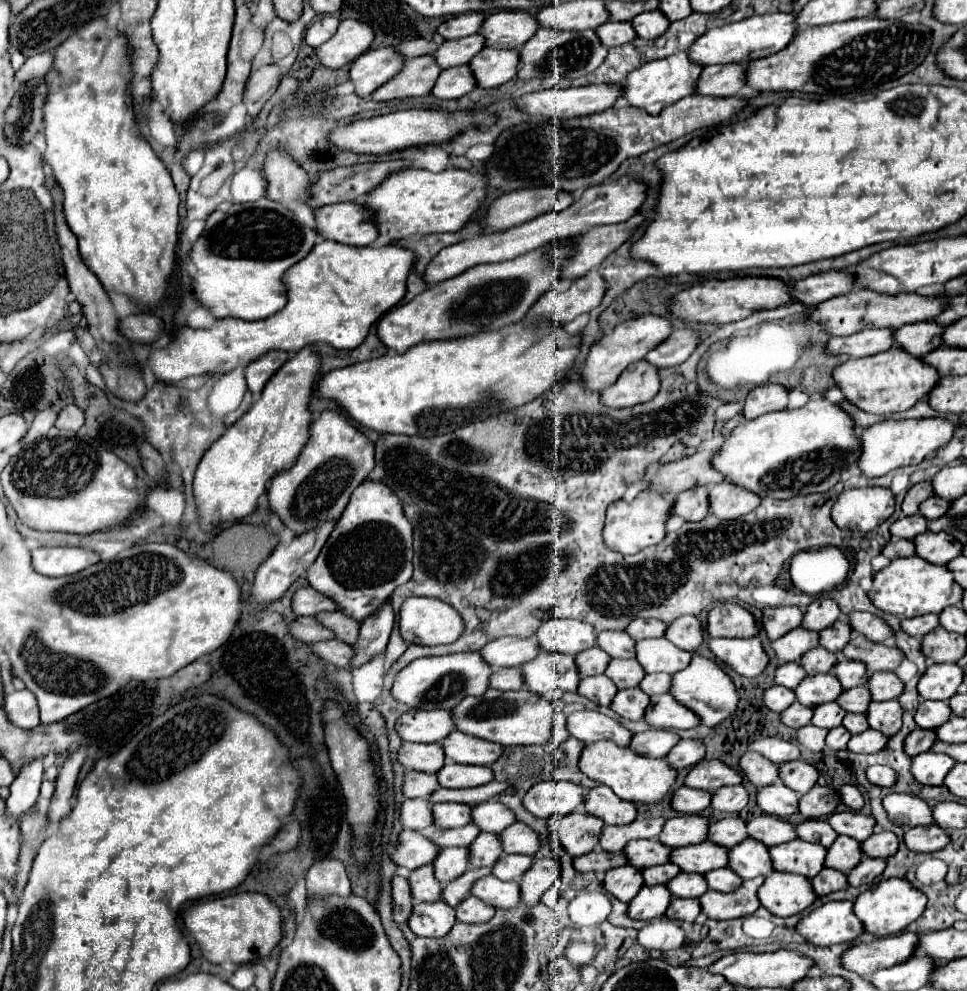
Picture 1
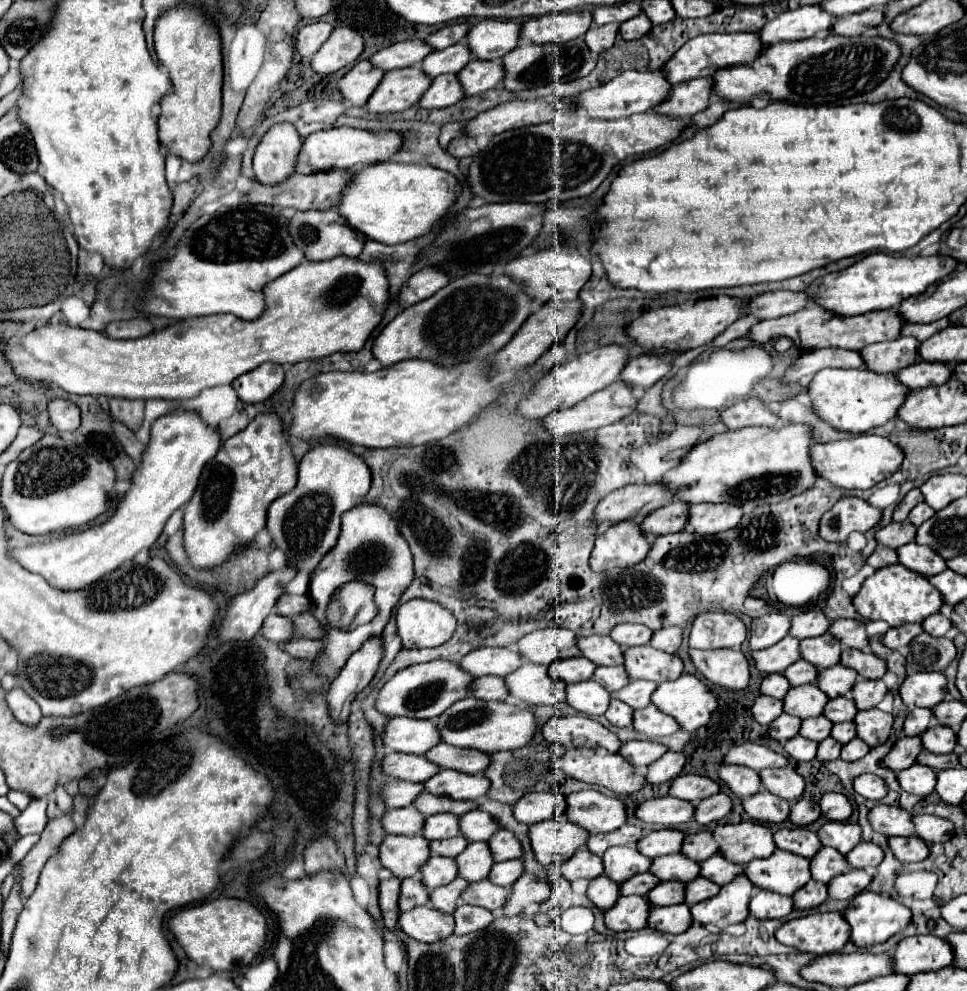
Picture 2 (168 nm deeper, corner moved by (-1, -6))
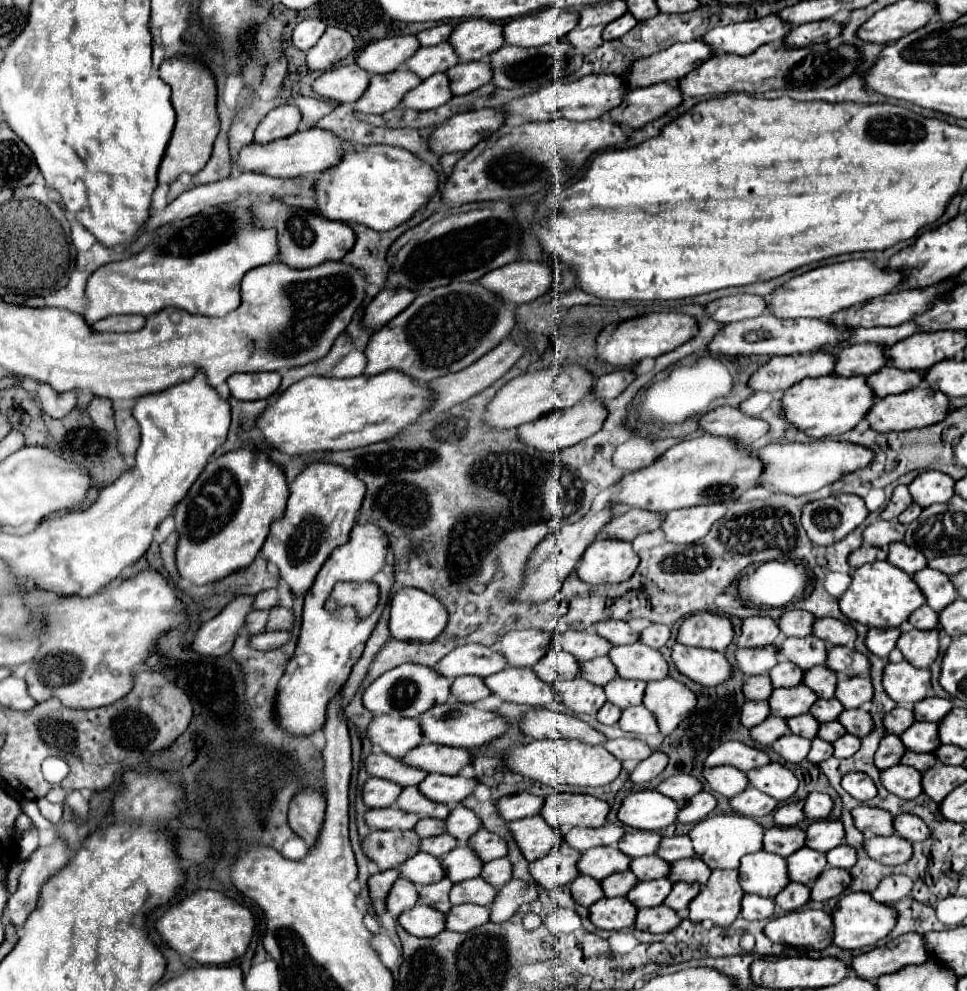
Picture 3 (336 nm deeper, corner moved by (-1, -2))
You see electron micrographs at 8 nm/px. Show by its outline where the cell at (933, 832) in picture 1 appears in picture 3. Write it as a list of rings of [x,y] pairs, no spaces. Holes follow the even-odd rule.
[[[894,834],[894,836],[874,836],[870,840],[864,840],[864,848],[866,852],[888,866],[896,866],[896,864],[904,864],[912,858],[912,842],[902,840],[902,836]]]

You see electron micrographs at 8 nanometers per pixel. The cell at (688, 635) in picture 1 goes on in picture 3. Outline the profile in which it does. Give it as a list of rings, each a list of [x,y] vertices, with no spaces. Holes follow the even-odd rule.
[[[652,624],[652,626],[648,626],[648,628],[640,634],[640,642],[644,642],[644,644],[650,646],[650,648],[660,650],[660,648],[668,642],[670,632],[672,632],[672,628],[666,626],[666,624]]]

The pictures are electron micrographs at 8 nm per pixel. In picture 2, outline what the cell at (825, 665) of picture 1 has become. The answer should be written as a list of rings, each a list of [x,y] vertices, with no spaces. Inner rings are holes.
[[[796,660],[792,666],[784,670],[784,676],[788,678],[790,686],[800,686],[800,684],[816,682],[818,670],[812,664],[806,664],[806,660]]]

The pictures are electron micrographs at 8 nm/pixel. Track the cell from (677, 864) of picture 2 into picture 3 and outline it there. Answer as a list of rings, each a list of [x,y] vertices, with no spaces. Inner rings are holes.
[[[640,856],[630,862],[630,870],[638,876],[638,880],[658,880],[666,878],[670,874],[670,864],[662,860],[660,856]]]

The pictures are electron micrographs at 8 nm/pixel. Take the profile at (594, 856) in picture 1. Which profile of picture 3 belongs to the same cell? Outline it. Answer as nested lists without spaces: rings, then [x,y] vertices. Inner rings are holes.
[[[560,842],[544,858],[530,864],[530,874],[546,890],[556,890],[558,886],[570,884],[576,876],[580,876],[578,872],[580,856],[582,852],[578,854],[566,842]]]

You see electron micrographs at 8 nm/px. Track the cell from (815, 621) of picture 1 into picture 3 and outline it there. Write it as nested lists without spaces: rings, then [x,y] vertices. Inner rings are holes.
[[[786,610],[778,624],[784,636],[808,636],[810,628],[814,626],[814,616],[806,610]]]

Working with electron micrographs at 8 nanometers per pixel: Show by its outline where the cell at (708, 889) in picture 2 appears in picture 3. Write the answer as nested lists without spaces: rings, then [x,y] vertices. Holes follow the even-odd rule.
[[[678,882],[678,884],[674,884],[674,888],[668,894],[664,904],[676,912],[684,912],[688,908],[688,904],[694,900],[694,896],[698,896],[698,890],[700,890],[700,884]]]

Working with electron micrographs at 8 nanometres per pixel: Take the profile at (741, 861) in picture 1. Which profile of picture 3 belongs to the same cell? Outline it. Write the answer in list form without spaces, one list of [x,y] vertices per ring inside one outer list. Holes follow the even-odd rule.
[[[686,858],[686,860],[678,860],[672,864],[670,876],[668,880],[672,882],[698,882],[698,884],[706,884],[706,880],[710,878],[710,868],[706,868],[706,864],[702,864],[702,860],[698,858]]]

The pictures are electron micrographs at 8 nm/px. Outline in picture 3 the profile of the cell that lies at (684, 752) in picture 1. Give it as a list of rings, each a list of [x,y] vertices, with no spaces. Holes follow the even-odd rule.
[[[654,750],[650,758],[642,760],[638,764],[638,768],[630,774],[630,780],[634,784],[642,784],[642,782],[650,782],[652,778],[656,778],[664,768],[668,766],[668,756],[664,752],[658,752]]]

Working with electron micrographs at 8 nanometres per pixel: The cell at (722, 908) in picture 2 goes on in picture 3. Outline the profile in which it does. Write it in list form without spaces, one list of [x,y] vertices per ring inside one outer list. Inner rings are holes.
[[[714,870],[700,894],[690,902],[688,918],[692,922],[712,920],[716,926],[732,924],[742,910],[742,896],[738,870]]]

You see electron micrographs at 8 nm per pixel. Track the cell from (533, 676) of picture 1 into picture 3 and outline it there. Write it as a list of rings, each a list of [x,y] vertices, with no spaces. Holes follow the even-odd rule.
[[[506,668],[498,674],[488,676],[486,686],[492,694],[498,694],[506,702],[514,704],[528,704],[528,706],[548,706],[556,692],[550,684],[538,678],[532,668]]]

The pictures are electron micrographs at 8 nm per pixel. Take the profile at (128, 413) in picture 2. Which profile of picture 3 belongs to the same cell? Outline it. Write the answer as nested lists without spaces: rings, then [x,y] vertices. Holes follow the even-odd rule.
[[[128,408],[116,410],[116,430],[118,430],[118,450],[124,456],[134,456],[140,444],[140,428],[132,416],[132,410]]]

